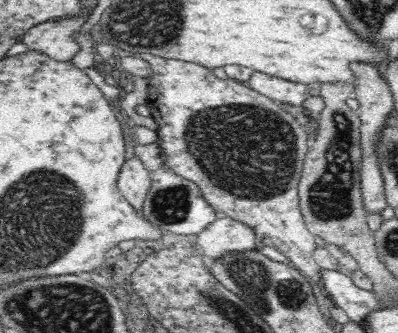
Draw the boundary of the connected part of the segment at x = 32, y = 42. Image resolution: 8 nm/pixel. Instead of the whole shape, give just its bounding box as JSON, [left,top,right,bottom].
[18,21,84,63]

